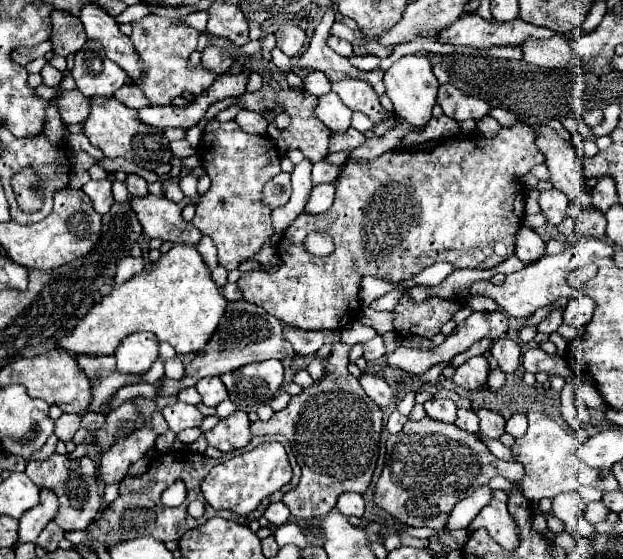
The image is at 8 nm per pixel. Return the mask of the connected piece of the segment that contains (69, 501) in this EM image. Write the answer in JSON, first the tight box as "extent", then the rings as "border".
{"extent":[26,453,102,531],"border":[[[54,453],[50,459],[46,461],[28,461],[26,467],[26,475],[38,485],[38,487],[48,487],[52,489],[58,499],[60,499],[60,511],[56,515],[56,523],[64,529],[64,531],[84,531],[98,515],[100,511],[100,503],[102,497],[98,493],[98,485],[96,485],[96,463],[88,457],[82,457],[80,461],[72,461],[68,459],[68,455],[58,455]]]}

